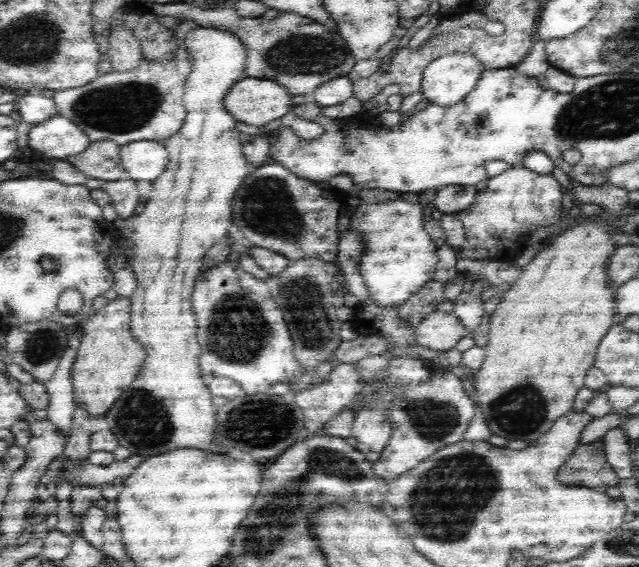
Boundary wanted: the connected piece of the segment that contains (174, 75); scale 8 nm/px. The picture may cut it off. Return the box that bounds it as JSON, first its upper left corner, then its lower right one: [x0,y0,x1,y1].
[53,21,191,147]

